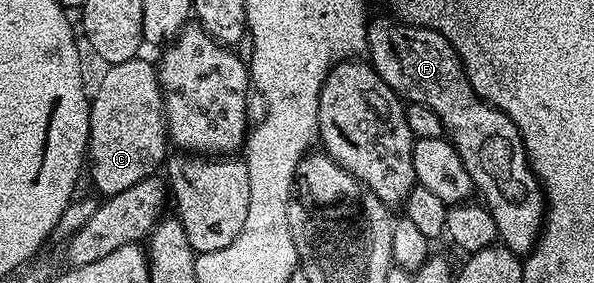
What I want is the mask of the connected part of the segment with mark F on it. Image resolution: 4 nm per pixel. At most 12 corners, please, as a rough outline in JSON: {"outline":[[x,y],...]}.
{"outline":[[370,19],[368,59],[439,114],[500,243],[532,252],[547,205],[515,122],[451,42]]}

